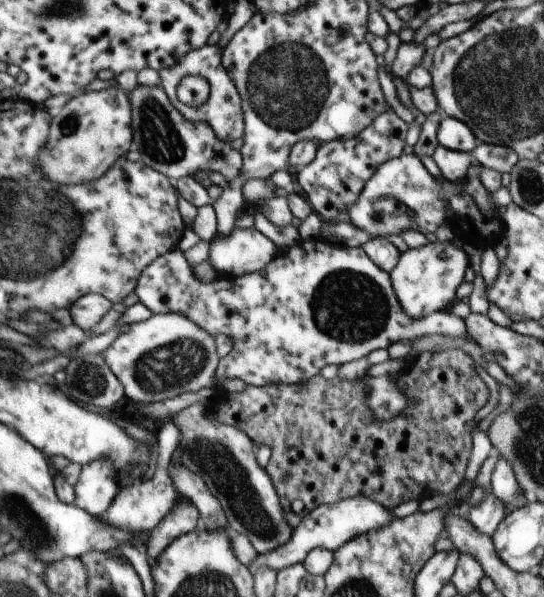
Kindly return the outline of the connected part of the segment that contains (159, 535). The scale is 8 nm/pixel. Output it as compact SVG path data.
M186 497L179 500L175 509L159 523L150 533L147 539L147 557L149 565L157 565L157 559L169 544L181 535L196 530L199 511L197 507Z

